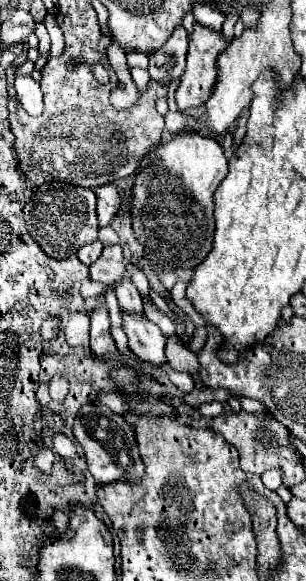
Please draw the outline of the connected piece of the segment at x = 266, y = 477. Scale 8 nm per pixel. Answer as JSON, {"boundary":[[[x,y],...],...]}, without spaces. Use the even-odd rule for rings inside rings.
{"boundary":[[[269,470],[263,473],[261,479],[264,485],[271,491],[276,491],[282,485],[281,471]]]}

